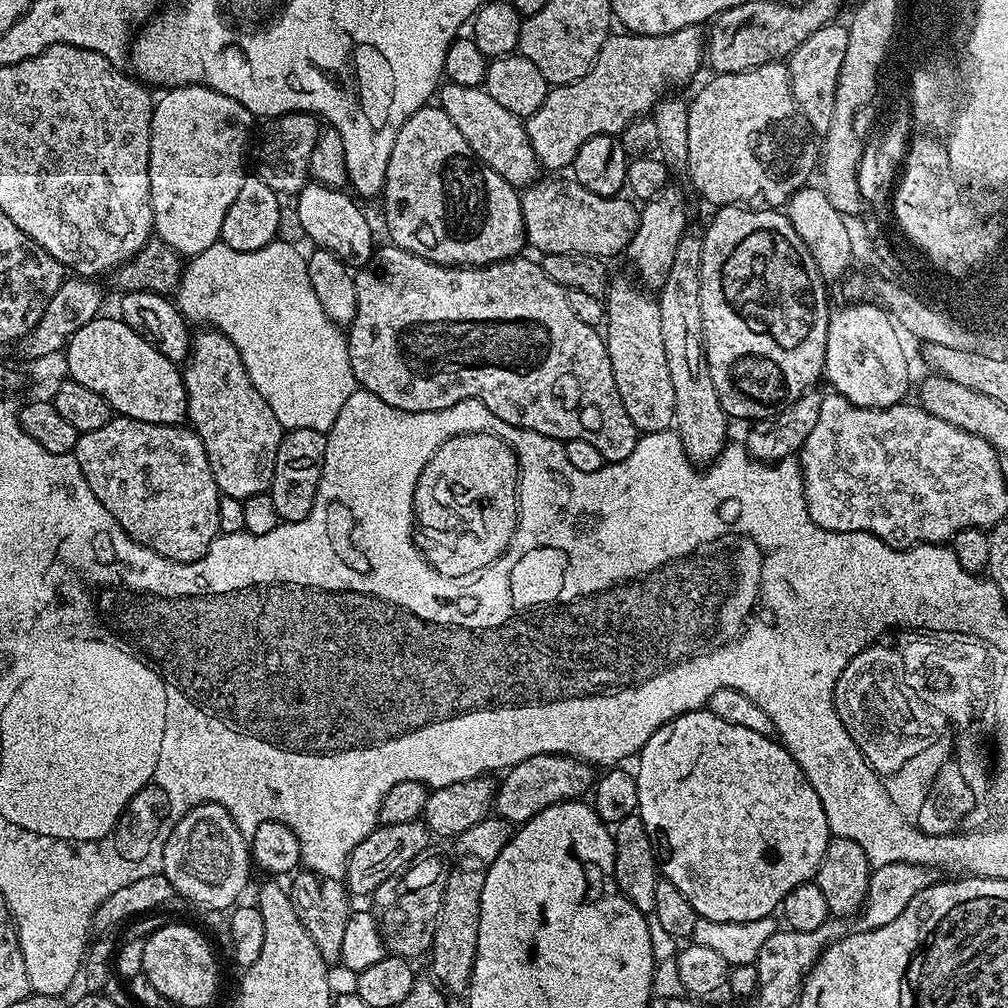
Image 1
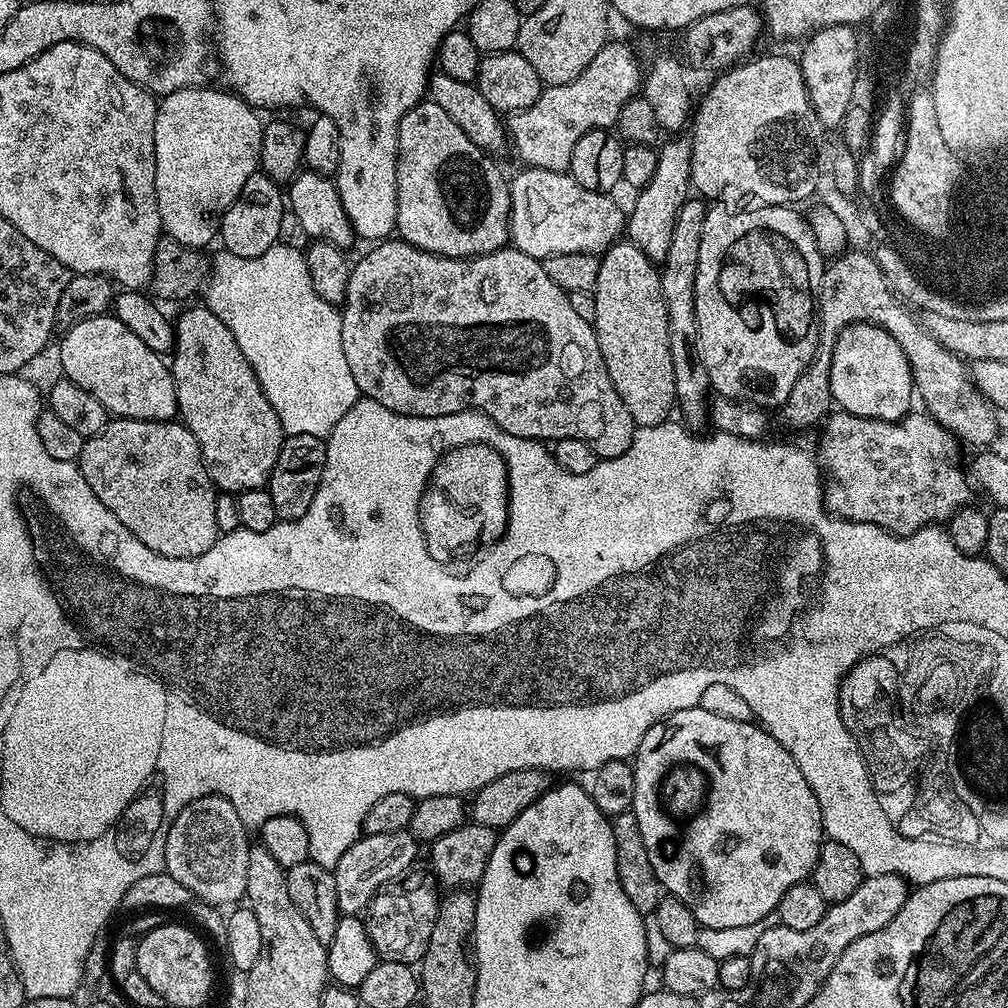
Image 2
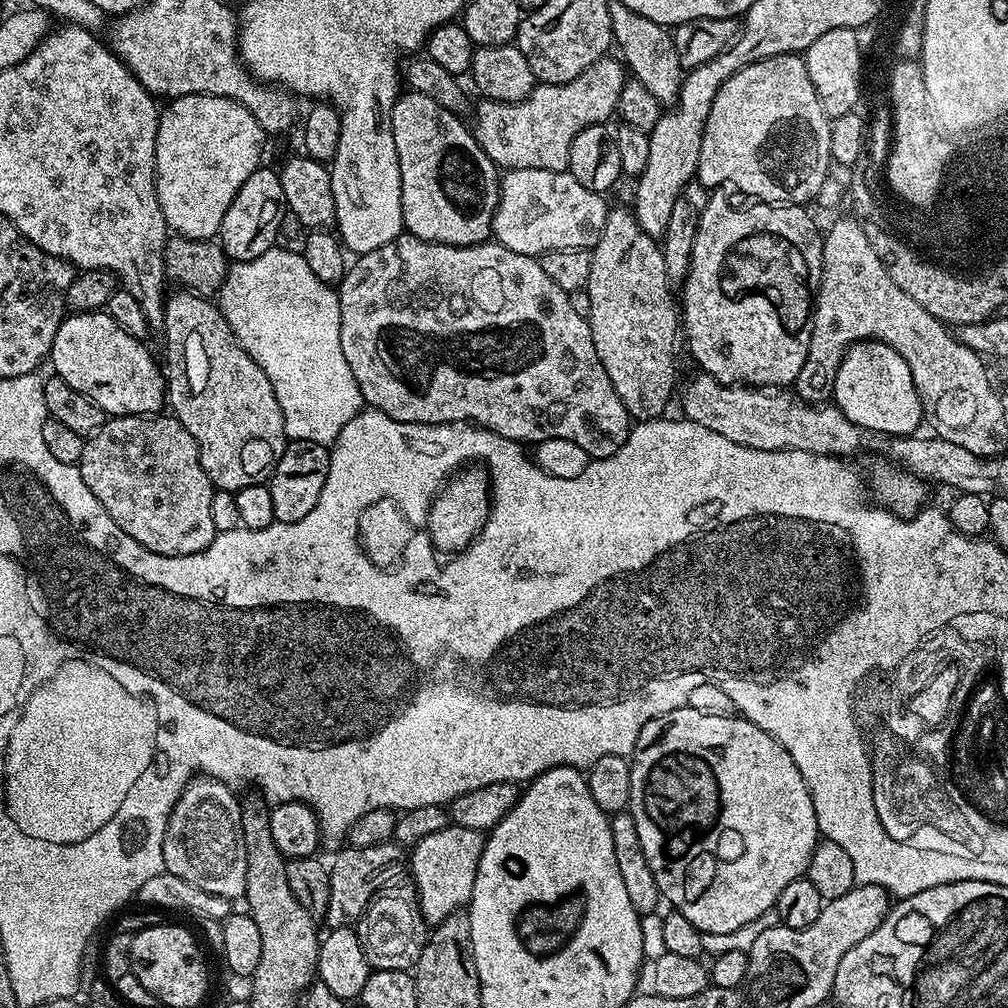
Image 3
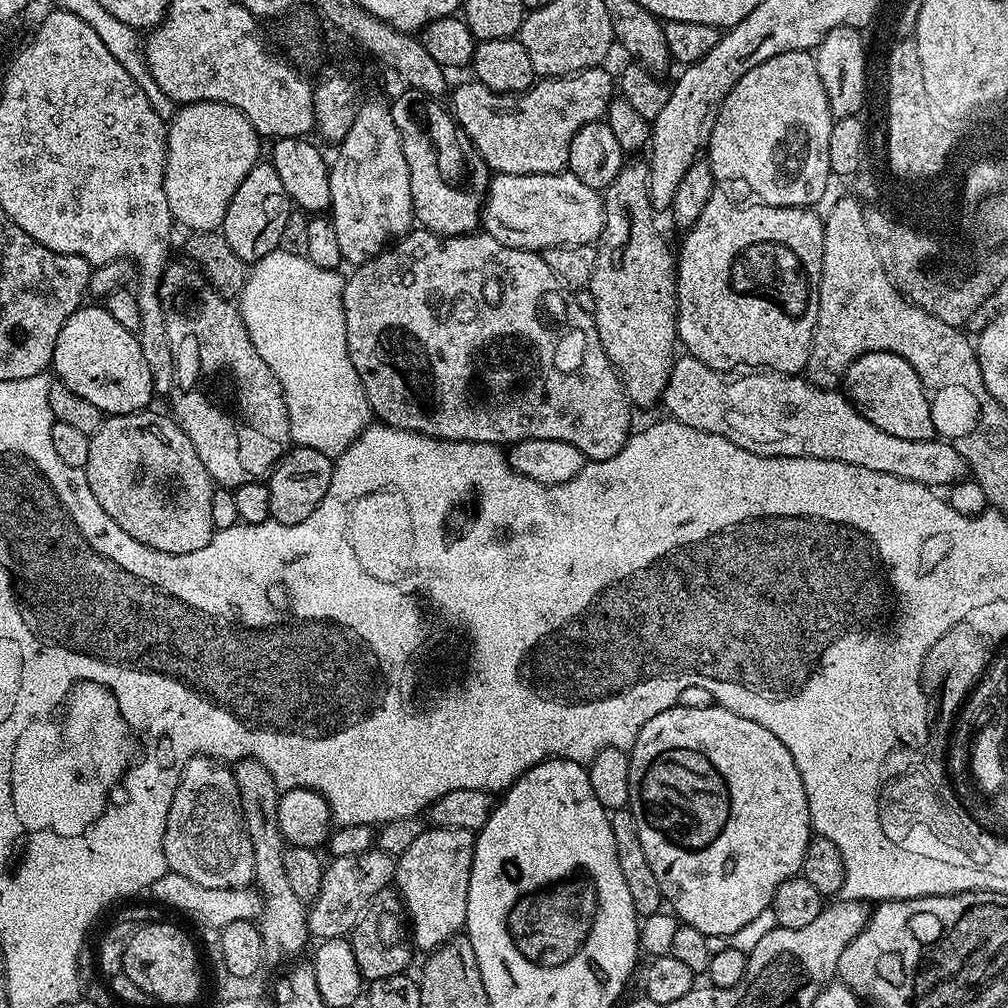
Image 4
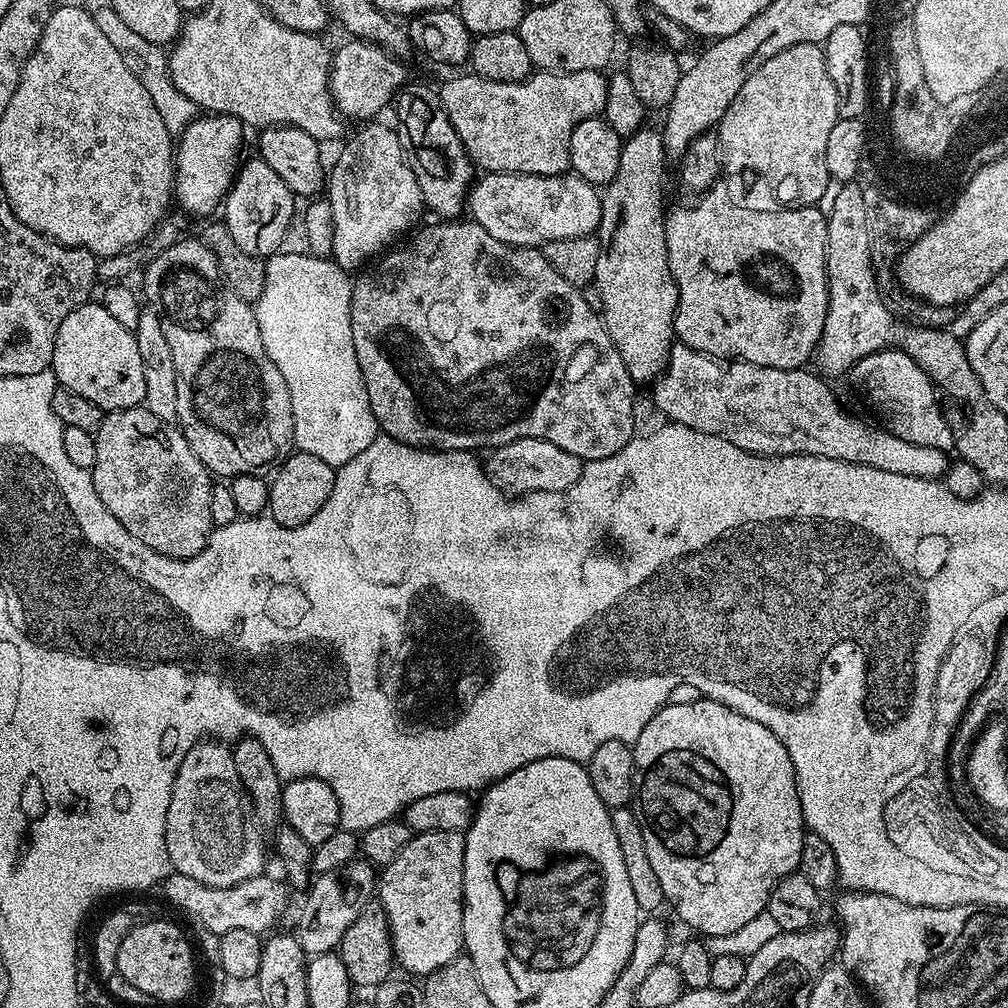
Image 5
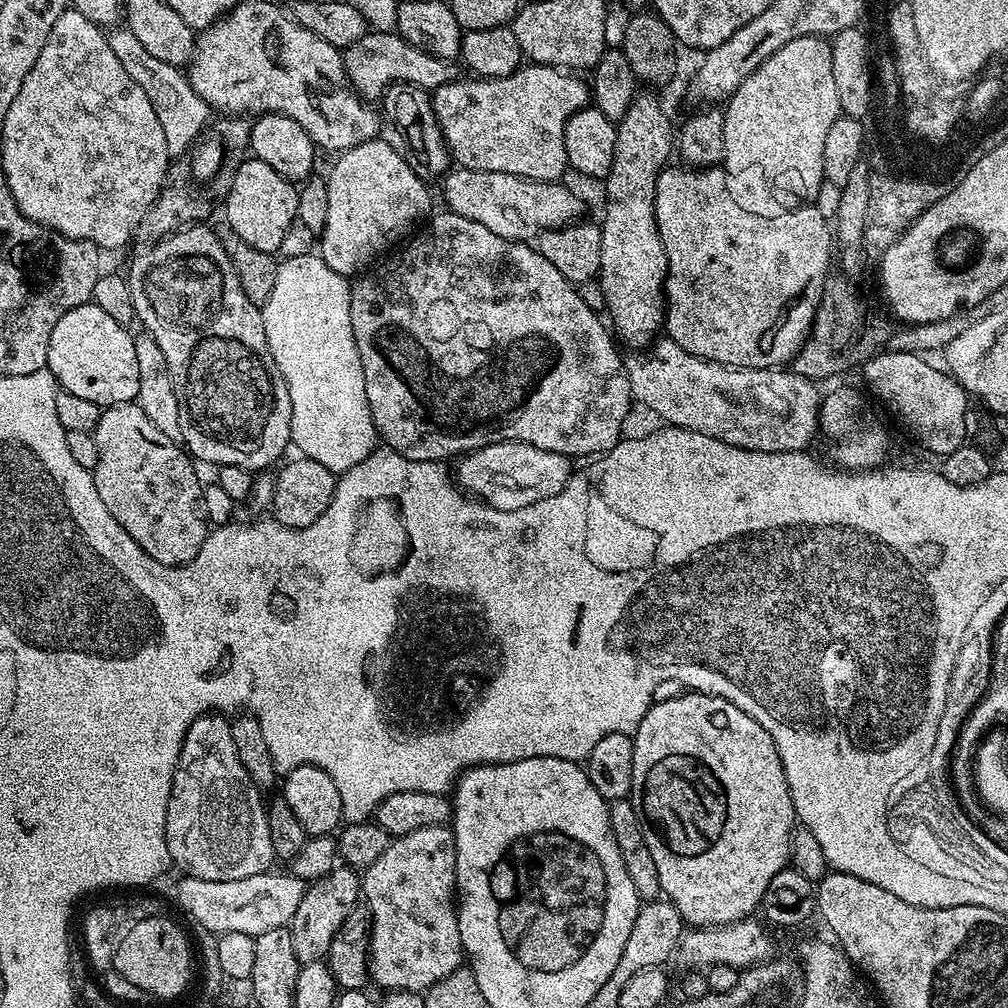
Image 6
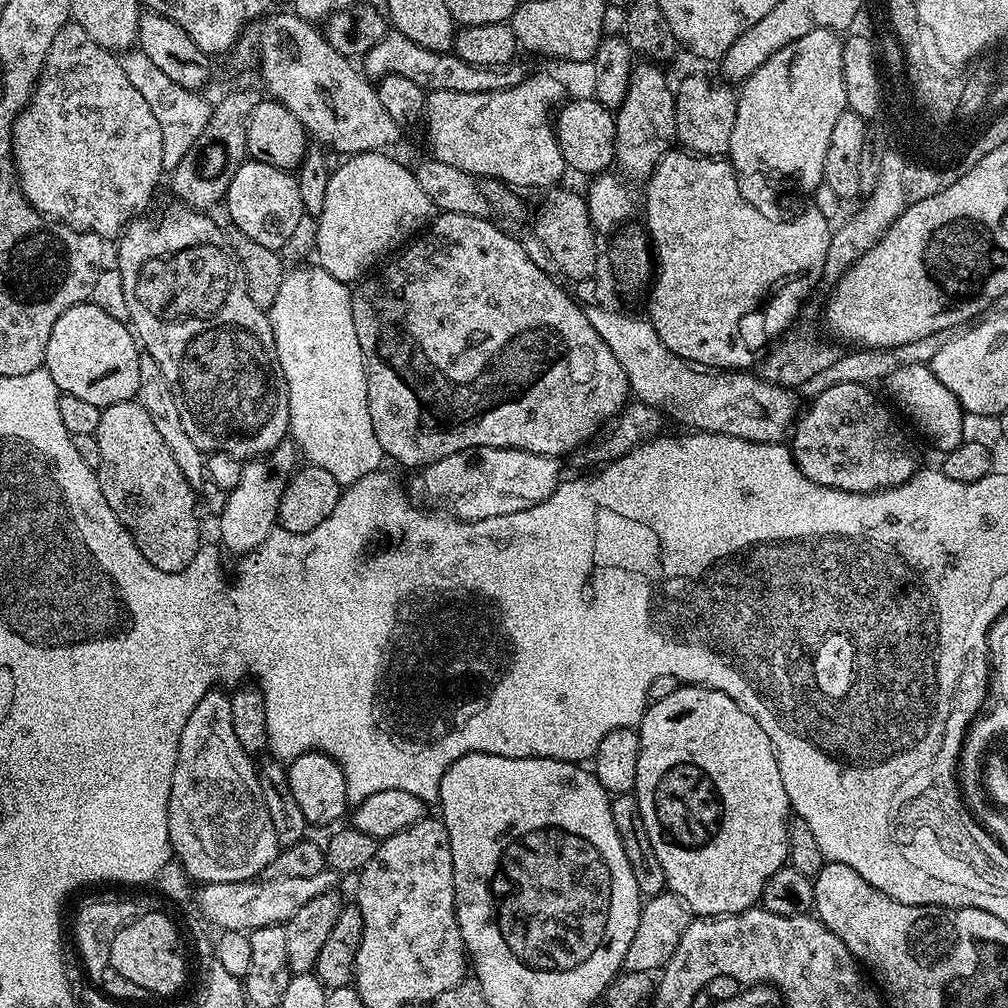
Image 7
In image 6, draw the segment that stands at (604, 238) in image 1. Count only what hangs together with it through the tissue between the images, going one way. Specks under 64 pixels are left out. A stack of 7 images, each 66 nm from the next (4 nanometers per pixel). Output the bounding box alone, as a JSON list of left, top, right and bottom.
[442,167,584,241]

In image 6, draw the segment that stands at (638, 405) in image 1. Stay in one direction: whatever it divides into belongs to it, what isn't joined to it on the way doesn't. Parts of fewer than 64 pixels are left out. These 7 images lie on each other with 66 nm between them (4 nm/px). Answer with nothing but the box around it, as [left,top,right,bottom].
[598,90,674,350]

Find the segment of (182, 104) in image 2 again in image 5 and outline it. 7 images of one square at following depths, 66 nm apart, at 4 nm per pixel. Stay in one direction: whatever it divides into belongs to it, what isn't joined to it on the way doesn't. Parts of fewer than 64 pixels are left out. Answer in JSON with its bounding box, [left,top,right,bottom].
[174,114,246,216]

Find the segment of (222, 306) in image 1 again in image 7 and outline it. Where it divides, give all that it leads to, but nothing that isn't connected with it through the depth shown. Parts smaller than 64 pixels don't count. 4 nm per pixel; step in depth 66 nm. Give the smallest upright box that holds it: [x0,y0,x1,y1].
[270,266,386,486]

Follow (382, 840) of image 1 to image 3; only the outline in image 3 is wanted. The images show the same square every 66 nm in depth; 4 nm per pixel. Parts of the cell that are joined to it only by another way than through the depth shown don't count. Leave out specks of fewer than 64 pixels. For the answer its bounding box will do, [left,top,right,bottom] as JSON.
[326,842,406,928]

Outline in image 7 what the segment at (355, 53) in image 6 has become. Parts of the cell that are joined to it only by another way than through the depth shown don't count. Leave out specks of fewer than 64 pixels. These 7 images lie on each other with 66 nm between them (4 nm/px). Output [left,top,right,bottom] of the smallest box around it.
[362,30,526,93]

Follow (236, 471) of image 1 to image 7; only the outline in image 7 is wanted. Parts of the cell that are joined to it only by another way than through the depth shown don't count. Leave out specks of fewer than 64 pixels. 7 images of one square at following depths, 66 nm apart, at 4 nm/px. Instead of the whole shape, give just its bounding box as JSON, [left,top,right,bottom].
[114,202,289,462]

